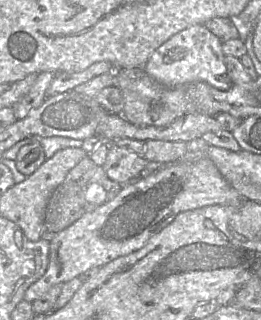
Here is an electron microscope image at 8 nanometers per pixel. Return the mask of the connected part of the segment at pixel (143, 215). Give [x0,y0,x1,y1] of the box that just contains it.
[24,137,243,303]

